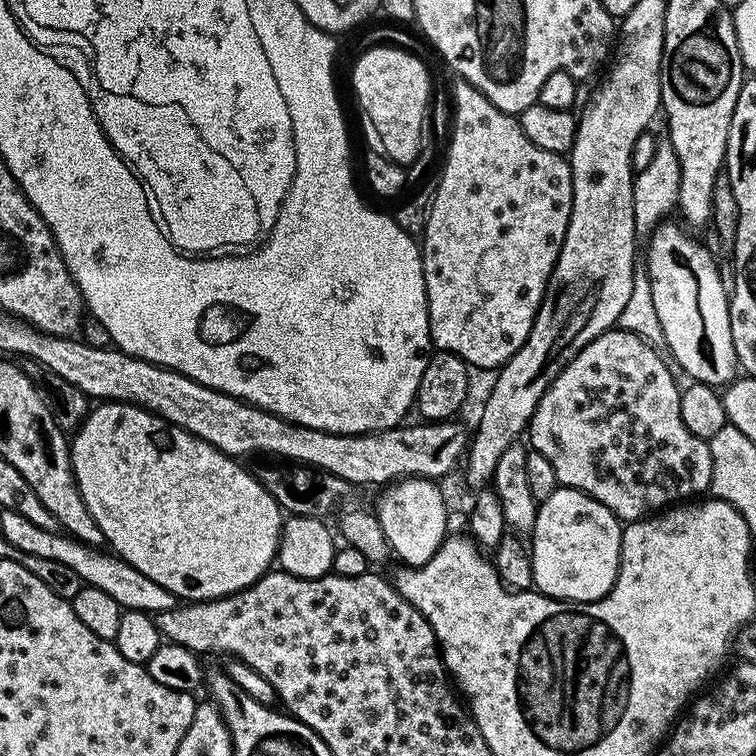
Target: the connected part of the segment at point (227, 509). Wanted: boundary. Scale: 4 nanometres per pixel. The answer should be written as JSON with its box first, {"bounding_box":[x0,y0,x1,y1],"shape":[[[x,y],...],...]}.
{"bounding_box":[70,402,282,602],"shape":[[[100,402],[85,416],[84,423],[75,429],[70,440],[70,451],[72,472],[76,476],[76,485],[82,494],[82,502],[86,502],[86,510],[92,515],[94,522],[98,522],[107,547],[130,566],[141,571],[147,578],[153,579],[166,590],[172,591],[180,597],[181,601],[203,602],[241,592],[242,589],[249,588],[255,580],[262,579],[265,572],[273,567],[280,547],[280,529],[282,527],[280,503],[260,485],[259,479],[253,473],[251,476],[240,465],[243,463],[239,459],[227,456],[225,452],[218,451],[214,445],[207,444],[196,436],[191,436],[185,428],[167,423],[159,416],[149,412],[147,408],[141,408],[134,404]]]}

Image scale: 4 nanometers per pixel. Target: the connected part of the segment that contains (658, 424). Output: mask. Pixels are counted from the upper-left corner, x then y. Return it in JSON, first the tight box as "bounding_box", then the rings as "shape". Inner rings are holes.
{"bounding_box":[526,326,714,522],"shape":[[[619,326],[610,328],[598,338],[591,340],[565,364],[568,365],[557,376],[555,373],[551,377],[548,389],[542,394],[542,398],[532,415],[532,420],[526,429],[526,440],[531,451],[542,454],[542,458],[546,458],[546,462],[550,462],[550,466],[554,466],[557,485],[565,488],[577,488],[578,491],[593,496],[598,502],[602,502],[602,506],[609,508],[616,515],[616,519],[621,522],[642,520],[645,516],[655,514],[669,506],[691,501],[711,489],[714,465],[712,465],[712,452],[708,449],[711,448],[709,441],[698,438],[694,434],[690,434],[690,430],[686,430],[686,422],[682,422],[682,410],[680,409],[681,393],[675,385],[674,378],[666,368],[663,355],[647,340]]]}

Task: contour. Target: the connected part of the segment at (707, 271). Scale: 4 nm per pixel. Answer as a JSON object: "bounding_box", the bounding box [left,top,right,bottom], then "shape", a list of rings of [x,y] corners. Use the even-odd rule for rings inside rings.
{"bounding_box":[646,224,738,386],"shape":[[[667,224],[652,232],[646,269],[667,351],[699,383],[727,386],[737,379],[738,361],[730,334],[730,296],[725,281],[724,284],[720,281],[720,272],[711,254],[698,241],[691,240],[683,227]]]}

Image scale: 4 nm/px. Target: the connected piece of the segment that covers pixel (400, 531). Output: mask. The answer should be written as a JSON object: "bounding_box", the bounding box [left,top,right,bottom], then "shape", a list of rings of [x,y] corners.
{"bounding_box":[378,478,449,568],"shape":[[[404,478],[395,486],[389,487],[389,492],[380,500],[378,517],[382,534],[388,539],[391,551],[396,556],[400,555],[405,565],[413,568],[420,568],[430,562],[449,531],[448,508],[444,505],[443,494],[435,486],[437,485],[431,479]]]}

